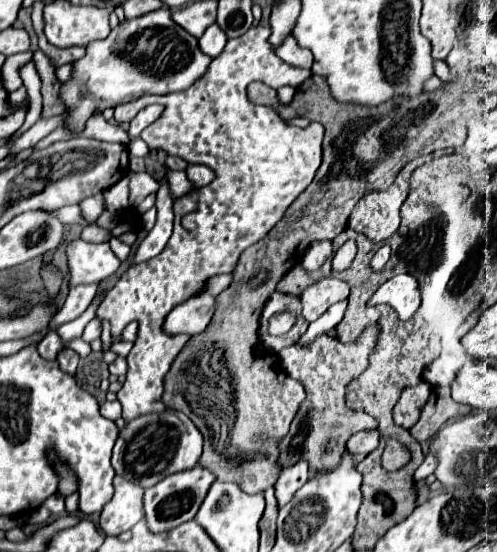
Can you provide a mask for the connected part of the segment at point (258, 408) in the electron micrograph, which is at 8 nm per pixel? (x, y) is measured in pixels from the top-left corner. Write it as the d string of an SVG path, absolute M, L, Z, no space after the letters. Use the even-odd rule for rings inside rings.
M310 76L304 84L298 86L294 100L288 106L280 106L276 100L276 92L260 82L250 84L248 88L250 100L256 104L272 104L282 120L306 116L310 120L318 120L324 124L324 160L322 166L316 172L314 182L306 188L304 194L298 196L294 206L288 208L284 218L278 222L278 226L266 236L264 240L256 242L252 248L246 248L236 264L236 270L232 272L232 286L216 296L216 314L212 322L206 326L202 334L192 336L182 352L178 354L176 362L172 362L172 368L166 374L164 382L164 394L162 402L166 408L174 408L178 412L184 412L196 428L204 436L204 454L200 458L200 466L212 470L218 482L236 482L242 486L244 492L256 494L268 490L268 486L276 484L276 478L280 474L280 468L276 466L276 458L279 456L278 440L284 438L290 430L292 418L296 416L296 410L300 402L306 398L306 390L298 380L292 380L288 374L284 374L280 360L276 354L264 350L260 338L258 338L258 320L262 314L262 308L266 300L276 290L276 284L280 278L296 264L302 262L302 256L306 248L316 240L332 240L336 238L348 222L348 216L352 214L356 202L376 190L386 190L396 174L414 158L428 150L436 148L458 148L466 140L464 132L464 118L462 114L454 114L456 100L460 98L460 76L458 82L448 84L444 90L438 92L424 92L418 98L404 98L396 96L380 106L352 106L352 104L340 104L336 102L330 92L328 84L322 76ZM222 442L228 442L228 446L236 446L236 458L232 454L224 454Z

